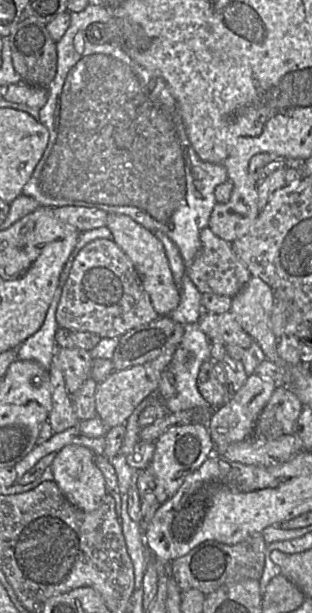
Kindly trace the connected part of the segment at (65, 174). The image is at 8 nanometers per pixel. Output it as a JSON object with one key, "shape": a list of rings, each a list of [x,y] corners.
{"shape":[[[69,25],[63,37],[56,42],[57,71],[48,88],[48,98],[54,98],[56,102],[54,111],[54,130],[57,133],[57,136],[55,143],[53,147],[47,147],[45,150],[43,157],[36,166],[31,178],[23,187],[22,195],[34,198],[40,206],[44,207],[72,206],[71,203],[68,203],[65,200],[81,201],[91,203],[90,205],[83,205],[83,207],[86,208],[98,208],[108,213],[127,215],[152,232],[161,231],[166,234],[166,236],[168,236],[178,247],[185,264],[191,262],[201,248],[200,232],[201,230],[208,228],[212,210],[215,204],[218,203],[214,191],[218,185],[228,181],[226,169],[223,166],[221,167],[217,164],[205,162],[198,157],[190,144],[181,120],[177,102],[168,86],[164,88],[166,88],[167,93],[171,97],[171,117],[152,101],[154,100],[154,90],[155,84],[157,84],[158,74],[136,63],[116,44],[88,44],[87,35],[84,35],[84,32],[80,32],[76,35],[75,48],[75,39],[73,41],[73,35],[71,39],[69,39],[69,36],[67,35],[70,28]]]}

